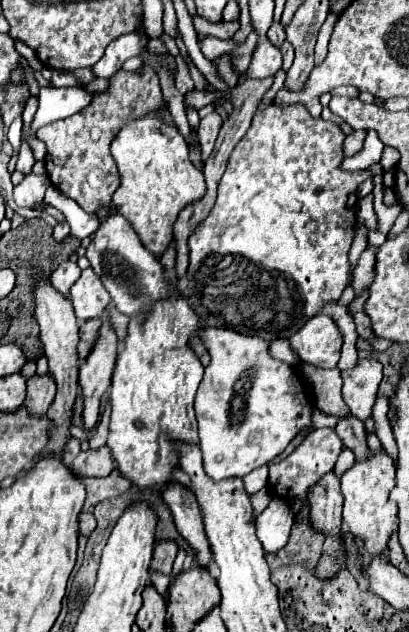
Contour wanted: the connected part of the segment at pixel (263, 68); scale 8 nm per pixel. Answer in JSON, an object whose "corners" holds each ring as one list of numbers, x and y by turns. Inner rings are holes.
{"corners":[[262,38,262,42,258,42,254,50,254,56,246,74,250,78,268,78,268,76,274,76,280,68,282,68,280,50,272,46,268,38]]}

